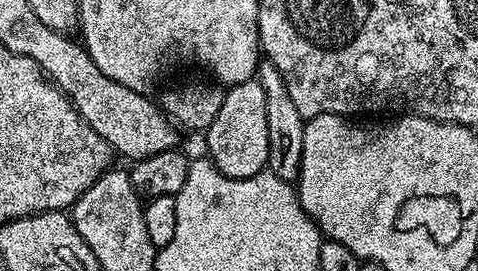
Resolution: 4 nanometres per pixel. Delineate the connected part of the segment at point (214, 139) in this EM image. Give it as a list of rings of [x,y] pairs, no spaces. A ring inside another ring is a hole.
[[[256,77],[225,90],[223,105],[209,129],[204,131],[205,146],[213,166],[228,178],[250,178],[269,165],[267,148],[267,95]]]

